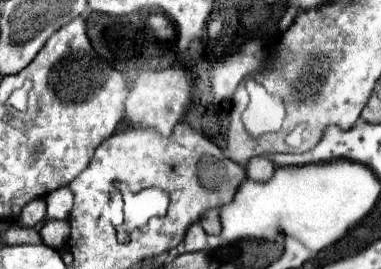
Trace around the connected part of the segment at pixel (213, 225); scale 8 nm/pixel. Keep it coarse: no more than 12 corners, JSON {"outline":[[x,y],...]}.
{"outline":[[218,209],[200,217],[200,225],[208,235],[220,233]]}

